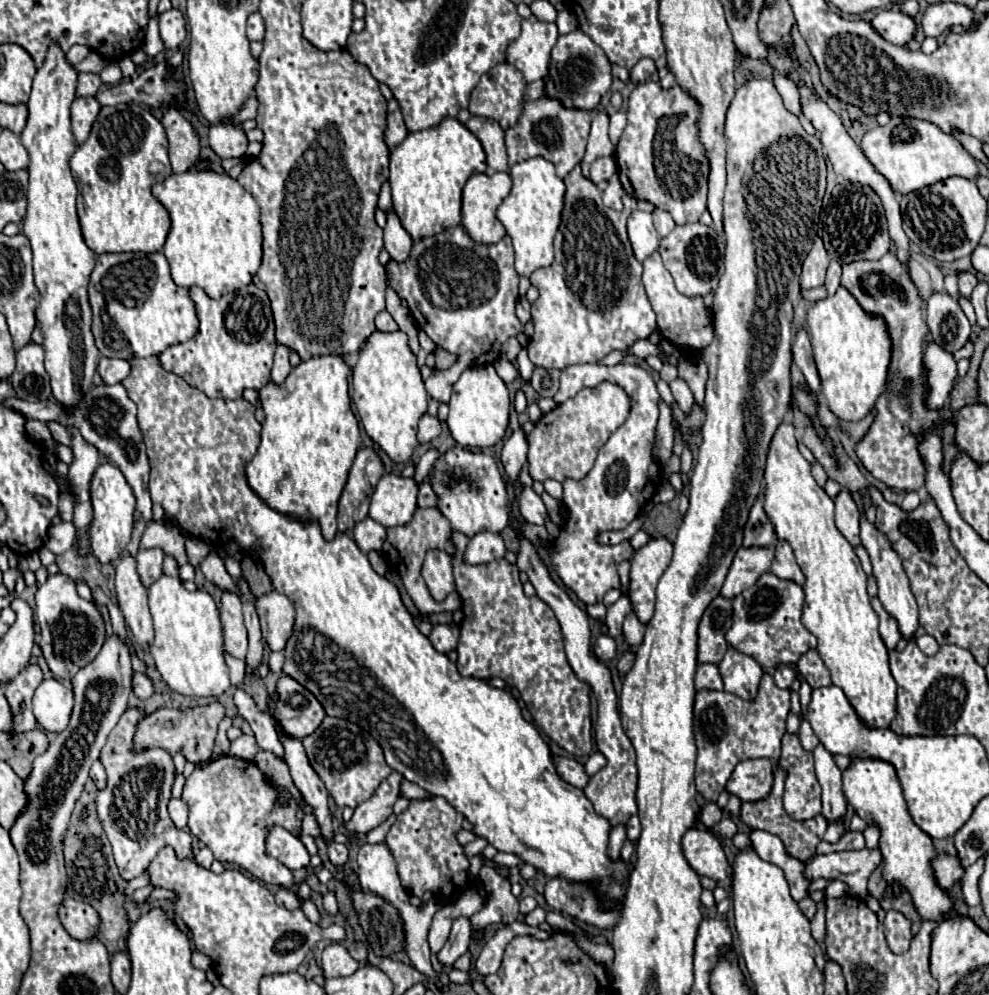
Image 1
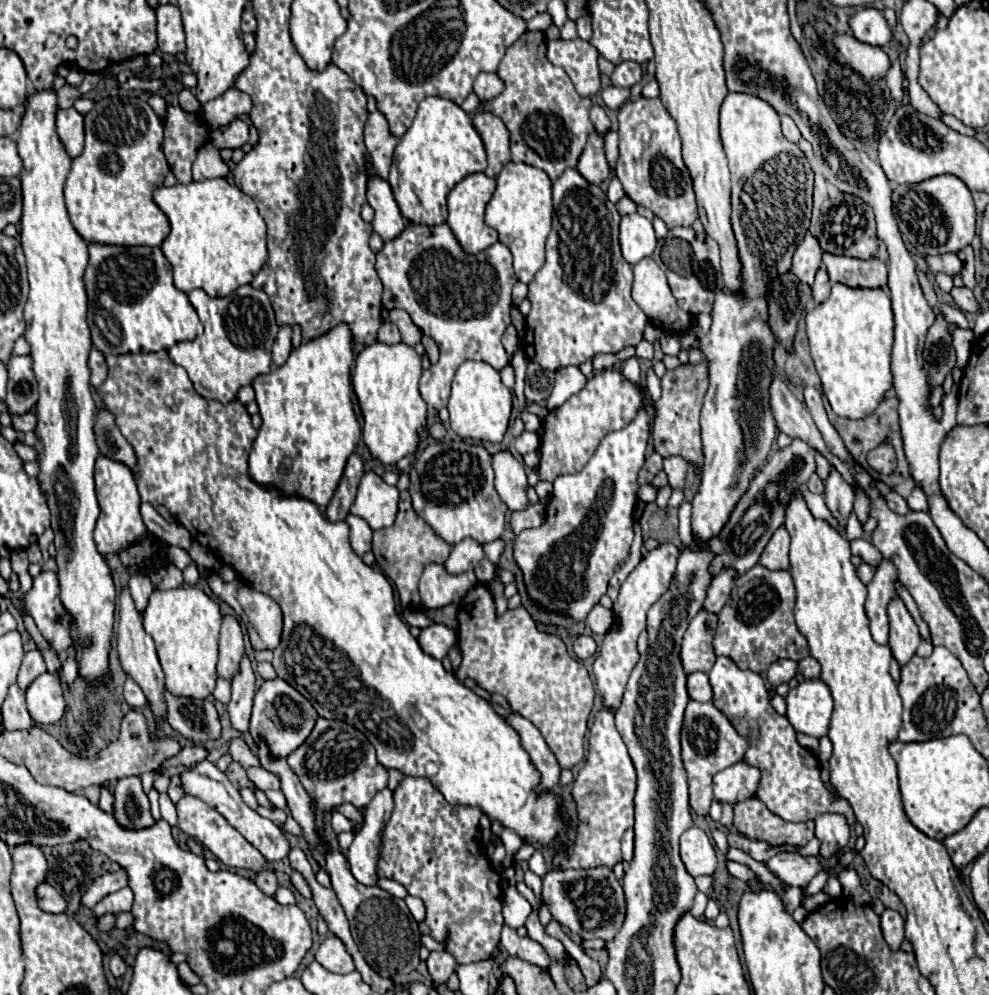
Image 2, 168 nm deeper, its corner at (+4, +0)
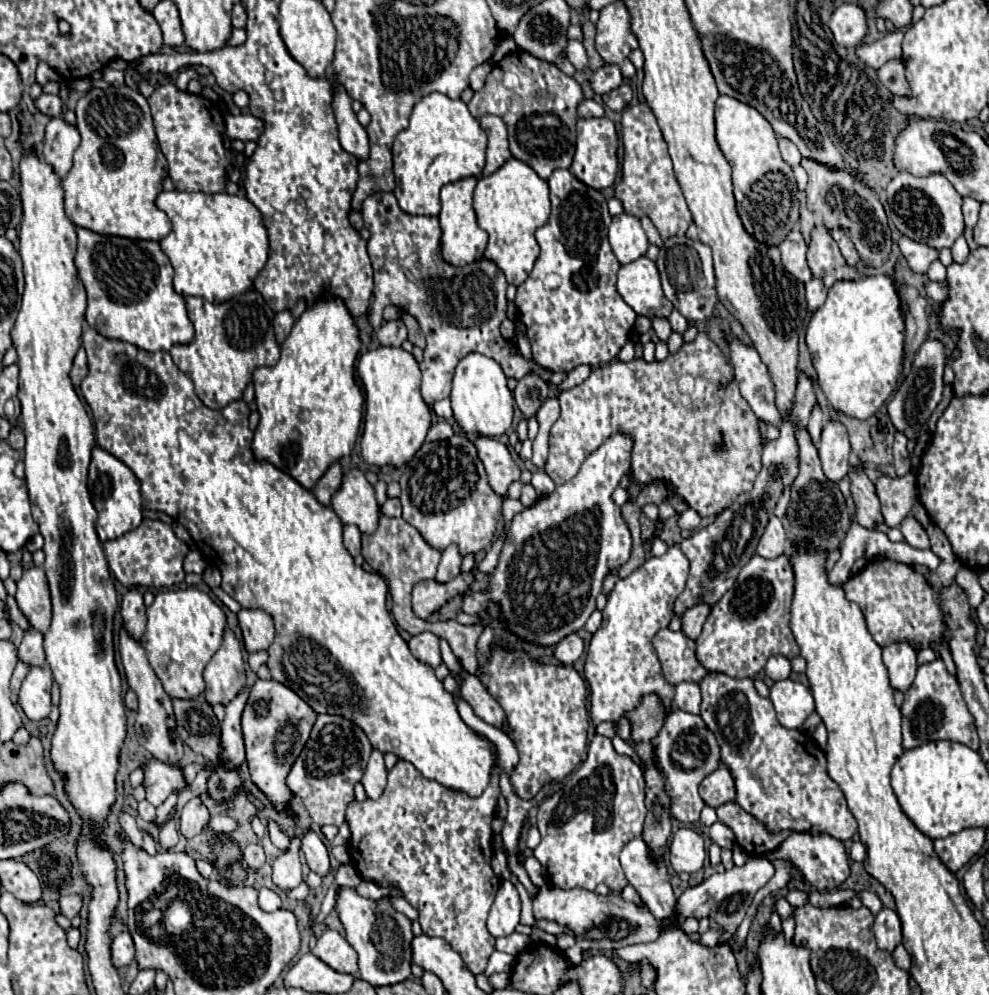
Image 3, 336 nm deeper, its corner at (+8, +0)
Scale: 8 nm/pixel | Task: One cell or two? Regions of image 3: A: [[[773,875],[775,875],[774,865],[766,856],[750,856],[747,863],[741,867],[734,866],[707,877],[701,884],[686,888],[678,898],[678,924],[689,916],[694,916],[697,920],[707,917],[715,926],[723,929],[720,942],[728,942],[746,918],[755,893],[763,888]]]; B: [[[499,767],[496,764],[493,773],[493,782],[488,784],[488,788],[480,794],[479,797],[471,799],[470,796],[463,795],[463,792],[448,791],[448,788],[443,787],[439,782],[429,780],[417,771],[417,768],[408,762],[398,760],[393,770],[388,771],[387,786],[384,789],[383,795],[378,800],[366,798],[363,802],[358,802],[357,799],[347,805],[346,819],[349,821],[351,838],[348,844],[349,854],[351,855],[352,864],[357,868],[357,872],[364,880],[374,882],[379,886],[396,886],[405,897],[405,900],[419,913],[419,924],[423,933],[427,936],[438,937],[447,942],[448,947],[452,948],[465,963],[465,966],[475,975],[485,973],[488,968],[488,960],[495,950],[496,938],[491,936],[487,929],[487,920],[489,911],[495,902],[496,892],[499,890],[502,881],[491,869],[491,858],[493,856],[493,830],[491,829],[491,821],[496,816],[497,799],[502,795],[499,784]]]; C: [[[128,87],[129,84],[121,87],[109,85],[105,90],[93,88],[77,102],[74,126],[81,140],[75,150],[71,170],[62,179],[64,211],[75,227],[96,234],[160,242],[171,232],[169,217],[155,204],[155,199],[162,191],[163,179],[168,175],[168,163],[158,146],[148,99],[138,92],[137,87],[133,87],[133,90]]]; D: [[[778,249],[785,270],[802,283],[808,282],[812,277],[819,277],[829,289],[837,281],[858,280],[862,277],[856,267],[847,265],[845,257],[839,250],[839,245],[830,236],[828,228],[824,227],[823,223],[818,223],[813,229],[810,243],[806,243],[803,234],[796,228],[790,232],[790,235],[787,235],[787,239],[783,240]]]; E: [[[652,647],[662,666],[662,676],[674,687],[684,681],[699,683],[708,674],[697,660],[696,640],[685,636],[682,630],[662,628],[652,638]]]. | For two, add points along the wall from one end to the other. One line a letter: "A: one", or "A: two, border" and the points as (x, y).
A: one
B: one
C: one
D: two, border (808, 243), (805, 257), (812, 276)
E: one

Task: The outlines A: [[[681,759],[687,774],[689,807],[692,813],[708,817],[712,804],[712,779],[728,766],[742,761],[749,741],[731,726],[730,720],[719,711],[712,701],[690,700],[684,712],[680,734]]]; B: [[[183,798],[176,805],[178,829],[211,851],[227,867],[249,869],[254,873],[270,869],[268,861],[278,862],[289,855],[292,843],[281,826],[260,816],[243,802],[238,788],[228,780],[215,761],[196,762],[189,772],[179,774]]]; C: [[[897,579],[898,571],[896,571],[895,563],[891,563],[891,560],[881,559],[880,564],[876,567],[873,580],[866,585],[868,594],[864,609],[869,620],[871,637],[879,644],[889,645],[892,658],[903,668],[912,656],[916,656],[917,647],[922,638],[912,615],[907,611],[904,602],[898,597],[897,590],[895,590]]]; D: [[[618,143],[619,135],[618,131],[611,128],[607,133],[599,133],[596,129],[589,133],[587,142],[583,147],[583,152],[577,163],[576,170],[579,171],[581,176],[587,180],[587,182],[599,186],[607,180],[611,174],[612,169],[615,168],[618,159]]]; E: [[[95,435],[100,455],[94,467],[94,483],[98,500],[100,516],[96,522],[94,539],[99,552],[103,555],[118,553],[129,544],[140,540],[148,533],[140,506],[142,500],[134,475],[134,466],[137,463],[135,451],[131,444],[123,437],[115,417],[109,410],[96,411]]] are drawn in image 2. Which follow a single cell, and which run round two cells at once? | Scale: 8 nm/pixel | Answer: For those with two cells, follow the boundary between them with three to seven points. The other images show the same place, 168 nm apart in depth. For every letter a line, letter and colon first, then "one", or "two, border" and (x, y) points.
A: one
B: two, border (184, 795), (188, 794), (199, 797), (218, 811), (268, 860)
C: two, border (898, 597), (894, 598), (887, 606), (889, 622), (888, 644)
D: two, border (606, 133), (603, 137), (603, 147), (607, 163), (611, 169)
E: two, border (100, 455), (106, 455), (122, 461), (132, 470)

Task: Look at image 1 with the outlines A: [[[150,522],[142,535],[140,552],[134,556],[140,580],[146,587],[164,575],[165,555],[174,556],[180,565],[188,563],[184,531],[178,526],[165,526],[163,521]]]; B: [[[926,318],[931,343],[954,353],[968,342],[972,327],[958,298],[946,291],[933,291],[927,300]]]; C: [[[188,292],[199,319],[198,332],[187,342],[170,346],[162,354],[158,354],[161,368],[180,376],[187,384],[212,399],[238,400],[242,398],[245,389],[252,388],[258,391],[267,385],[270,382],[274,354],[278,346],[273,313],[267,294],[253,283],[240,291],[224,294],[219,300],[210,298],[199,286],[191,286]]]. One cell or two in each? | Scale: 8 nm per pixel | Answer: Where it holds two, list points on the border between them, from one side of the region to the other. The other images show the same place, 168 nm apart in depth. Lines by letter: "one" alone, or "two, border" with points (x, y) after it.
A: two, border (140, 550), (157, 546), (165, 554)
B: one
C: one

